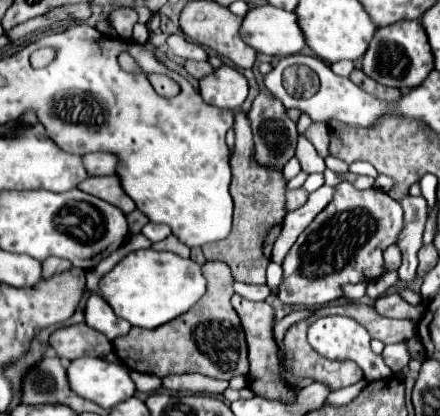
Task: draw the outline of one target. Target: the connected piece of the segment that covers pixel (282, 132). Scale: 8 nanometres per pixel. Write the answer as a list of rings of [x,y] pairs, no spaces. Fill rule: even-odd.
[[[259,93],[249,109],[249,119],[253,127],[253,141],[255,141],[255,161],[269,169],[283,169],[285,163],[293,157],[297,145],[297,125],[285,115],[285,107],[279,99],[271,95]]]

